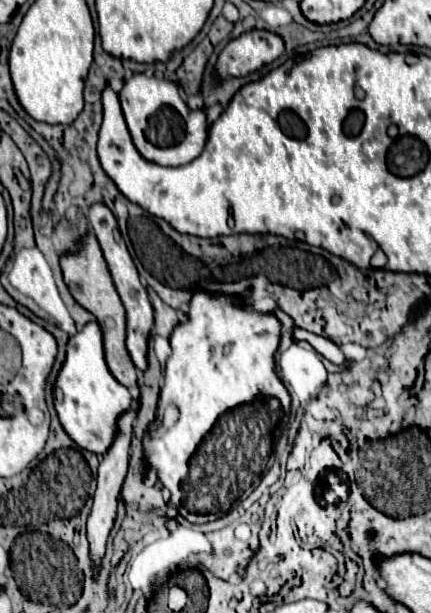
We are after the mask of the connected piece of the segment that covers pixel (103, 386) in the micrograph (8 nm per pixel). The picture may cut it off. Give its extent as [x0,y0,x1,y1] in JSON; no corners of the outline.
[55,323,133,455]

